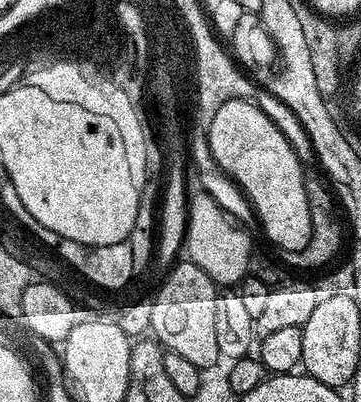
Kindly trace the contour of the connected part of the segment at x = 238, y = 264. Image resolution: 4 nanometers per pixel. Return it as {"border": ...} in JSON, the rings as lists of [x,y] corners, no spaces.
{"border":[[[196,188],[190,194],[187,202],[187,232],[185,234],[185,253],[186,256],[197,267],[201,267],[201,271],[205,271],[205,275],[209,275],[216,286],[219,287],[235,287],[244,277],[248,276],[251,268],[251,258],[253,250],[251,250],[251,241],[247,238],[248,231],[246,228],[240,227],[231,217],[224,213],[222,207],[211,198],[206,191]]]}

